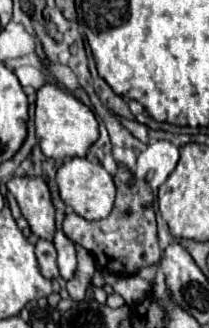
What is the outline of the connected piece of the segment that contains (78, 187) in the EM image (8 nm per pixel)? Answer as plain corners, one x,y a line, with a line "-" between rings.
72,157
62,163
62,167
56,173
56,185
60,191
62,201
74,209
80,217
94,221
94,219
104,219
110,215
112,205
114,205
114,195
116,187
112,181
112,175
96,161
88,161
86,157

